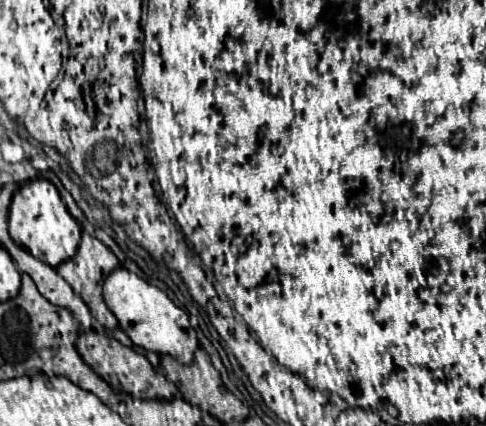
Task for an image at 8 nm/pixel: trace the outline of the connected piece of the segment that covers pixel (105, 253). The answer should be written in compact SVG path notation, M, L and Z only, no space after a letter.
M82 233L82 241L80 241L76 255L72 259L64 261L62 265L58 265L58 273L62 275L62 279L66 279L66 283L84 299L84 303L88 305L90 313L98 319L98 323L102 323L110 331L118 329L118 319L112 315L112 311L106 307L106 303L102 299L102 281L116 267L118 267L118 259L114 257L114 253L102 241L98 241L96 237L92 237L88 233Z

